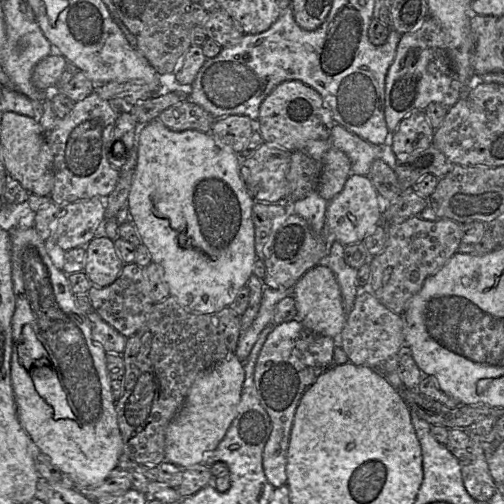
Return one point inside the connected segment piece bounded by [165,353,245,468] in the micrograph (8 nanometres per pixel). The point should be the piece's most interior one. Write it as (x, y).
(211, 405)

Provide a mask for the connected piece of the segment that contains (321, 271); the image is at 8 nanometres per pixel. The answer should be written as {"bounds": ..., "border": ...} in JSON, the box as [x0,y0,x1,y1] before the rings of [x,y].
{"bounds":[293,265,347,339],"border":[[[318,265],[302,276],[293,287],[297,307],[297,319],[307,329],[338,339],[347,319],[339,284],[333,271],[326,265]]]}

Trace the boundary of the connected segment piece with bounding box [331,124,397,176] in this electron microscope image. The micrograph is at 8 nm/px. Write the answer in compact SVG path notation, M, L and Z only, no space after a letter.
M334 124L331 130L331 143L349 158L351 173L367 176L371 164L376 159L381 159L394 171L397 160L391 148L391 135L389 131L385 144L374 145L347 131L339 124Z

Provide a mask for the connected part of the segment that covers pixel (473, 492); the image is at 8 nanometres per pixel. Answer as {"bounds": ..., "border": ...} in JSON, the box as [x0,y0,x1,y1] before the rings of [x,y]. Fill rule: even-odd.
{"bounds":[460,431,497,502],"border":[[[472,431],[470,433],[470,461],[460,462],[462,479],[469,495],[478,502],[487,502],[497,491],[488,468],[492,447],[496,443],[482,441]]]}

